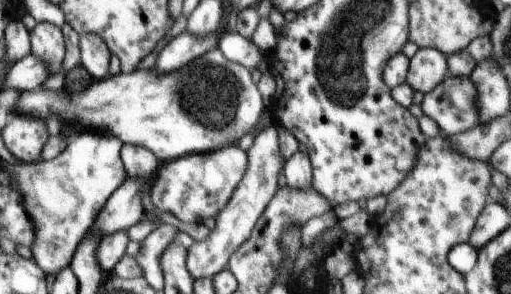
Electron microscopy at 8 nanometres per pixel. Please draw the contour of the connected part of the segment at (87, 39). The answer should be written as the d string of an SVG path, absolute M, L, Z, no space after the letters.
M97 34L80 35L81 63L93 80L99 81L110 76L111 52Z

